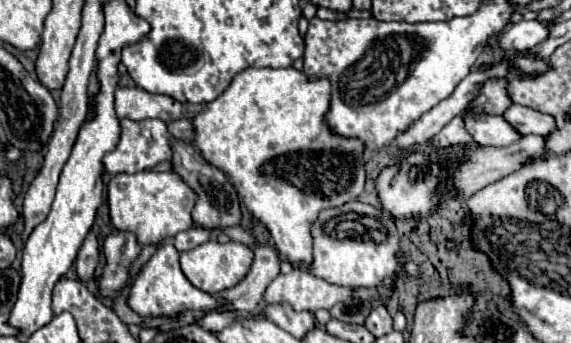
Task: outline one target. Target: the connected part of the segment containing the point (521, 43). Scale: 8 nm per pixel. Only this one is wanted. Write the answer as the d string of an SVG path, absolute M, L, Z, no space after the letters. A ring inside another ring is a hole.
M519 21L497 37L497 45L507 51L525 51L547 39L547 35L549 27L545 27L543 21Z

